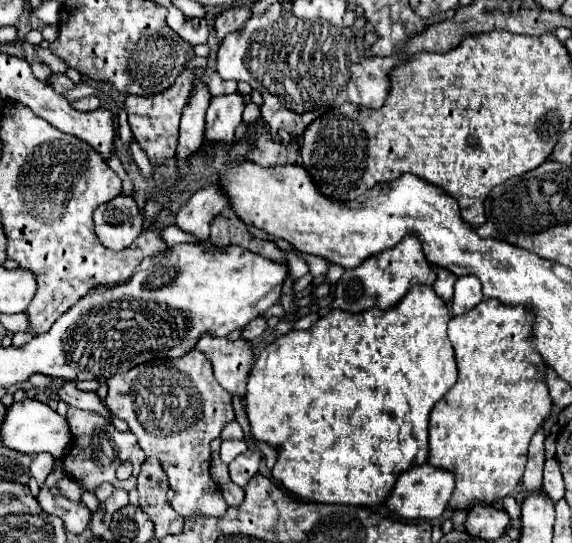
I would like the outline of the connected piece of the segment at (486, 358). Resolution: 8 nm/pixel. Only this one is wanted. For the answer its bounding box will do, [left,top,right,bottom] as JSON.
[430,300,554,510]

